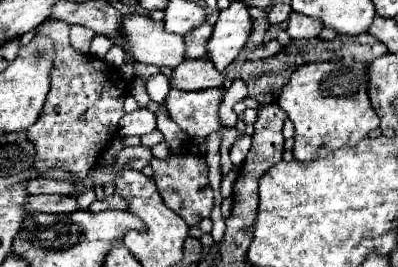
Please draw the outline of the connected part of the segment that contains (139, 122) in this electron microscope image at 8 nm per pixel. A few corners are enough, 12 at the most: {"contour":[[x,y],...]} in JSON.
{"contour":[[140,107],[120,119],[120,135],[156,129],[152,111]]}

